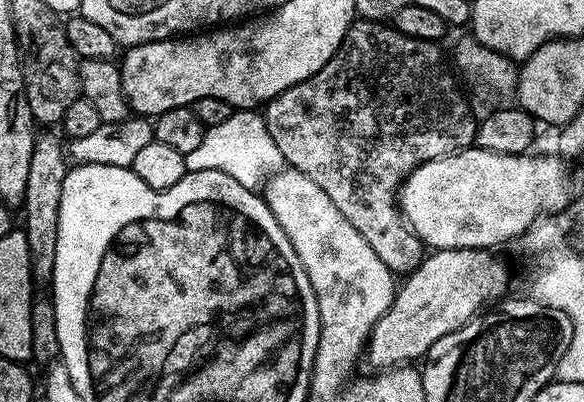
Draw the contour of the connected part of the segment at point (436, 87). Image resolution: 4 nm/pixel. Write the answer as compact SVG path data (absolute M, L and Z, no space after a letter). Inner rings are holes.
M353 19L348 26L348 32L344 35L344 41L340 43L339 50L333 54L330 62L326 62L326 66L322 66L322 70L318 70L310 78L282 90L282 94L278 94L273 100L268 101L262 112L266 126L270 130L270 138L274 138L274 146L278 146L285 165L306 174L306 178L310 178L310 182L318 182L318 186L322 186L322 190L326 190L326 194L330 194L330 202L334 202L334 206L338 206L338 210L342 210L346 222L350 222L350 226L354 226L354 230L358 230L358 234L362 234L362 238L366 238L370 250L374 250L374 254L378 254L378 258L382 258L382 262L386 262L386 266L394 274L407 274L414 271L424 261L426 255L426 246L413 234L400 212L398 193L401 184L418 166L443 156L453 156L455 152L473 147L476 142L477 117L472 117L472 108L468 105L463 90L456 85L456 80L452 77L453 69L446 56L446 61L444 61L440 47L439 43L430 40L410 38L399 32L396 27L389 26L379 20Z

